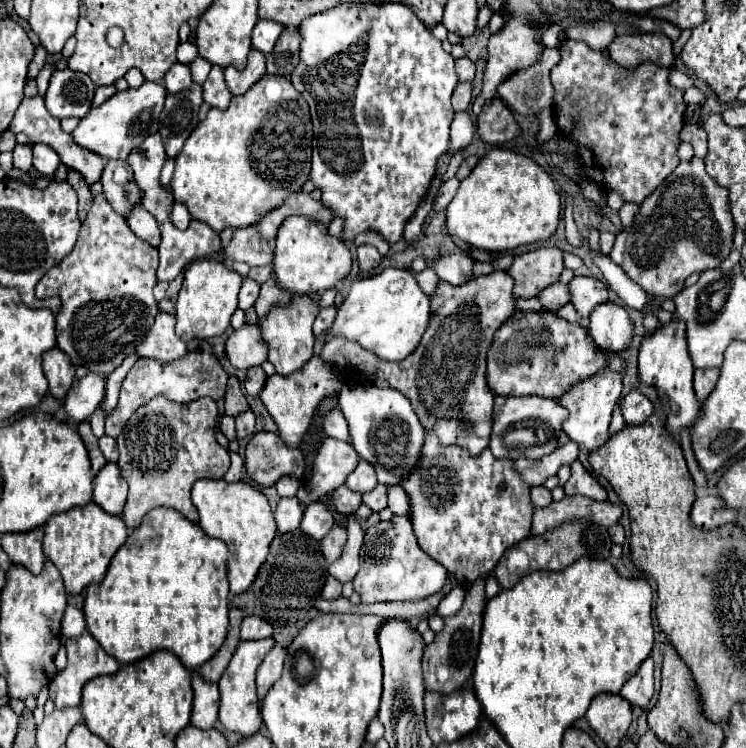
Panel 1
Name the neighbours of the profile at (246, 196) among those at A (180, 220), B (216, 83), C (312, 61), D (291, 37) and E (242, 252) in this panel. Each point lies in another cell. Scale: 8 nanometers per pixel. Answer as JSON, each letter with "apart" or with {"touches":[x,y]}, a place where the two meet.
{"A":{"touches":[185,207]},"B":{"touches":[223,108]},"C":{"touches":[311,121]},"D":{"touches":[278,74]},"E":{"touches":[243,226]}}

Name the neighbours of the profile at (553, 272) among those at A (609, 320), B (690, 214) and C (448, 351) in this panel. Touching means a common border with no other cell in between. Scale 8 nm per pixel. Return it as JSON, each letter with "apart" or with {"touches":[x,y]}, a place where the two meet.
{"A":"apart","B":"apart","C":{"touches":[513,284]}}

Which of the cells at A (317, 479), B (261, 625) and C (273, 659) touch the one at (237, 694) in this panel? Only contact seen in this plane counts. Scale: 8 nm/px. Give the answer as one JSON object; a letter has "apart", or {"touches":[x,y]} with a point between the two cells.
{"A":"apart","B":{"touches":[256,639]},"C":{"touches":[256,673]}}

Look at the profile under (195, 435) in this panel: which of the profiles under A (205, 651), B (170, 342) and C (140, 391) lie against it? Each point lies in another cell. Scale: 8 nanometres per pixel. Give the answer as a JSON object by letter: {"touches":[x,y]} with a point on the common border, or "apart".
{"A":{"touches":[167,507]},"B":"apart","C":{"touches":[169,401]}}

